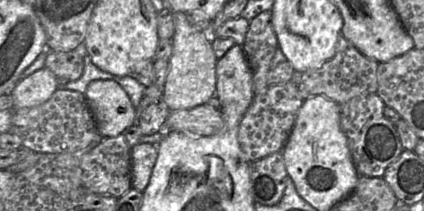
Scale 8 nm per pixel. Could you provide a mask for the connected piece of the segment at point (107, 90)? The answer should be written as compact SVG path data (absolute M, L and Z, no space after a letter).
M93 80L84 94L102 137L118 136L137 123L138 110L116 81Z

